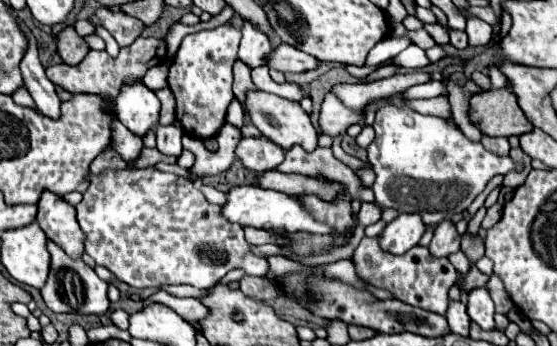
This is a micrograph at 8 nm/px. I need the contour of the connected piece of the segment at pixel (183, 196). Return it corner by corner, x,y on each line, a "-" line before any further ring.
153,167
105,171
97,177
89,175
89,181
91,185
83,193
83,201
75,207
77,221
85,235
85,251
119,281
137,289
159,289
163,283
185,283
197,289
209,289
231,269
243,269
247,275
267,275
269,263
265,257
257,257
249,251
243,227
221,217
219,205
211,205
197,183
173,173
155,171

